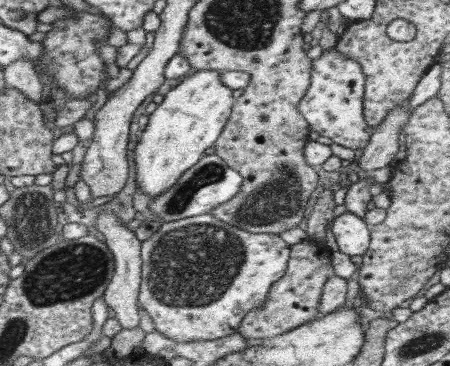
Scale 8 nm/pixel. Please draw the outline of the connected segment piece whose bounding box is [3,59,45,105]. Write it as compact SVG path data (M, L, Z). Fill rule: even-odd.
M19 59L13 64L3 68L4 81L8 87L17 89L34 103L40 105L44 102L43 82L37 75L36 68L32 62Z

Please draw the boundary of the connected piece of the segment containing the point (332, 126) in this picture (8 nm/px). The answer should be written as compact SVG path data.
M336 48L324 50L318 60L312 62L311 84L299 103L299 112L309 123L309 128L320 136L352 150L363 150L374 130L364 119L364 94L365 75L360 64L348 59Z

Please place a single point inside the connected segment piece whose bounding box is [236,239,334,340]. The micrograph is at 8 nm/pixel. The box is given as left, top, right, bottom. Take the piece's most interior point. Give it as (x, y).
(292, 300)

